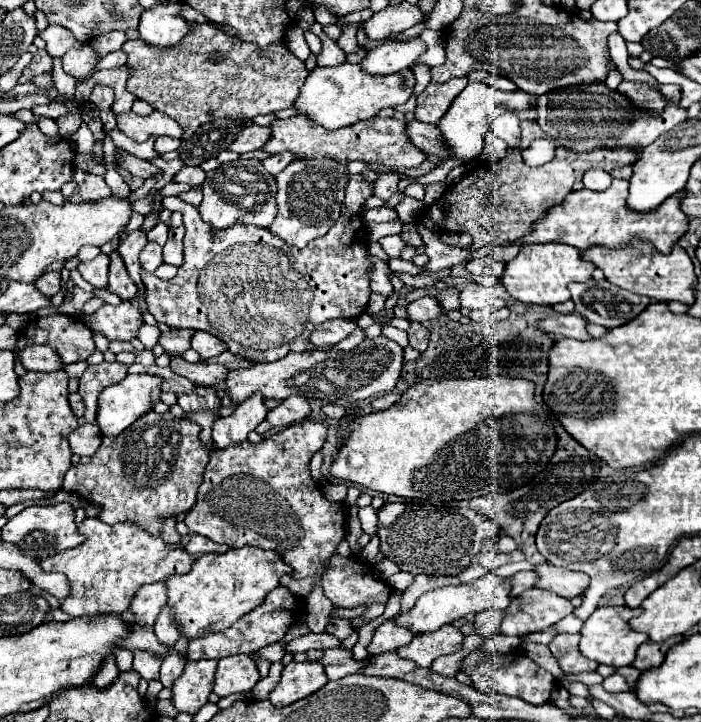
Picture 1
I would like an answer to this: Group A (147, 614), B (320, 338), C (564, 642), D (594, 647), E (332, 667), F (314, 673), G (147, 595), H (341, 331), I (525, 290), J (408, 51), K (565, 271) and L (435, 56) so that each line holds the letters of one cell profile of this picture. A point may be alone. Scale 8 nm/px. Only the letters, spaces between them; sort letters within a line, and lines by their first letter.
A G
B H
C
D
E
F
I K
J
L

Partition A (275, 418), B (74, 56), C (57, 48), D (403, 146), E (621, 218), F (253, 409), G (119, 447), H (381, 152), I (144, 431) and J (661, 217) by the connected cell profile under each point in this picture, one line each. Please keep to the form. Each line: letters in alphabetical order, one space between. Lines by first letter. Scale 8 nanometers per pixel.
A
B
C
D H
E J
F
G I

